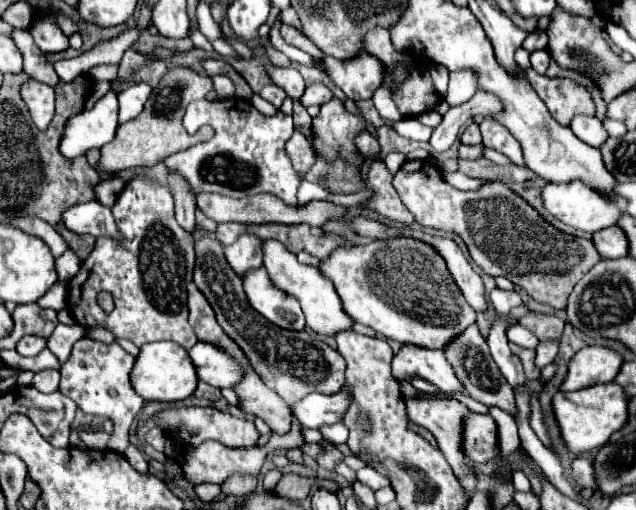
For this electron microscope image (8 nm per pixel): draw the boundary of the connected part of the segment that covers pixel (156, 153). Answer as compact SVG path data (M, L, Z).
M177 67L171 73L167 73L159 81L159 85L153 89L143 111L135 119L119 125L113 141L101 147L101 159L97 163L97 169L101 173L119 173L119 171L133 169L133 167L153 167L177 151L183 151L183 149L189 149L197 143L209 141L215 133L213 127L205 125L195 135L189 135L185 131L181 119L185 115L187 105L191 101L203 99L207 95L207 91L211 91L211 87L213 87L213 83L209 77L203 79L189 69Z

